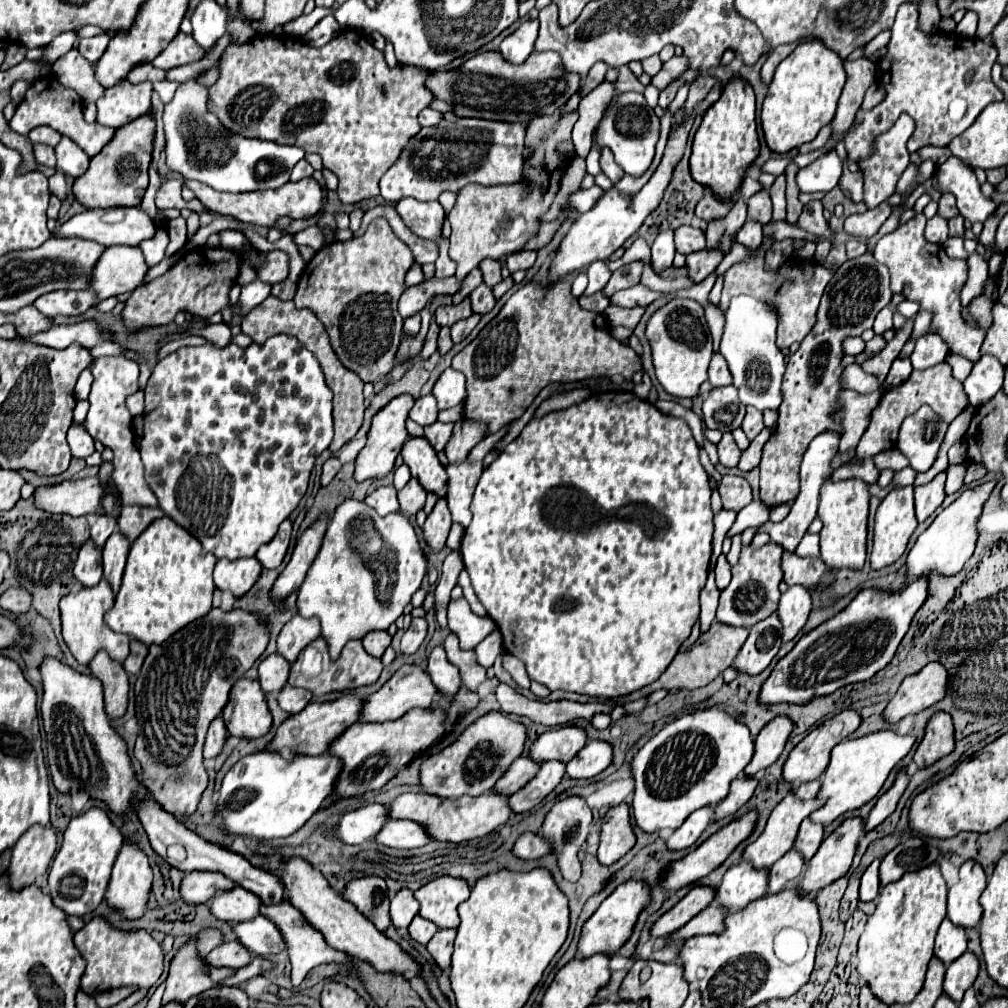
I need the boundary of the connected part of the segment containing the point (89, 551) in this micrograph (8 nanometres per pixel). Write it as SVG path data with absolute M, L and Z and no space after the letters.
M86 541L74 563L74 577L84 587L94 587L102 579L102 553L94 547L92 541Z

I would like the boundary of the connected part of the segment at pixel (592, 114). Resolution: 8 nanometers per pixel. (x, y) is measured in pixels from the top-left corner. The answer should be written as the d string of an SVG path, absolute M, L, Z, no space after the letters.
M602 81L596 89L592 89L588 95L582 97L578 105L578 121L572 129L572 141L576 145L576 153L580 157L586 157L592 145L592 135L604 117L606 105L616 97L616 85L610 81Z

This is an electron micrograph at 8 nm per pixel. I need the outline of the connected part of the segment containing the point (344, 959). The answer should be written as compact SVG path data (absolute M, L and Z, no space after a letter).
M284 901L284 905L274 905L274 907L262 905L262 911L260 911L260 913L266 915L266 917L272 917L272 921L274 921L274 923L280 927L280 931L282 931L282 937L284 937L284 941L286 941L286 945L288 945L288 955L290 955L290 961L292 961L292 983L294 983L294 985L300 985L302 979L306 977L306 973L308 973L312 967L318 967L318 965L322 965L322 963L354 965L354 959L352 959L348 953L336 951L336 949L328 947L326 941L324 941L324 935L322 935L316 927L312 927L312 925L306 921L306 917L304 917L292 903Z

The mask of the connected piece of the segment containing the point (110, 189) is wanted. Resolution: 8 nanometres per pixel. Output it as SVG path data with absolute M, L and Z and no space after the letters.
M152 113L130 121L120 127L114 139L104 145L104 149L90 159L90 167L84 175L76 177L72 193L80 205L94 209L98 205L132 205L138 207L142 195L148 187L148 165L152 161L152 139L154 139L154 119Z

